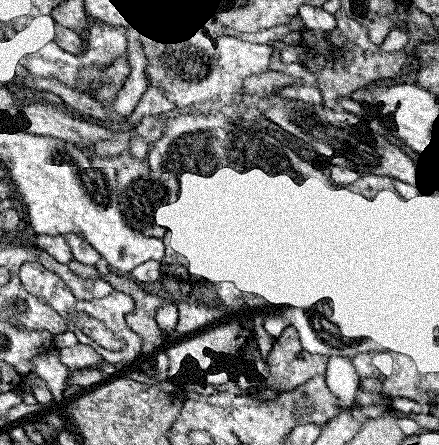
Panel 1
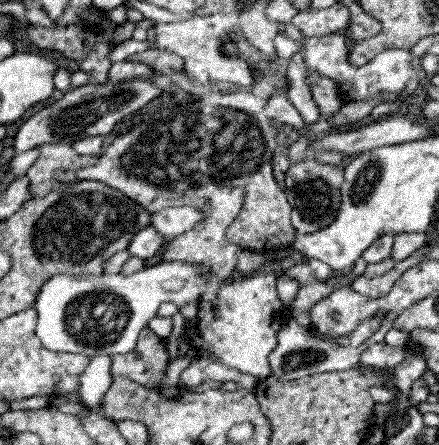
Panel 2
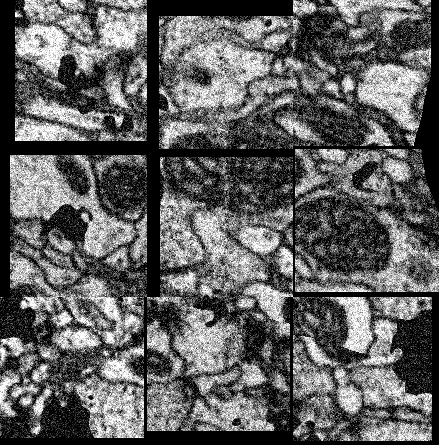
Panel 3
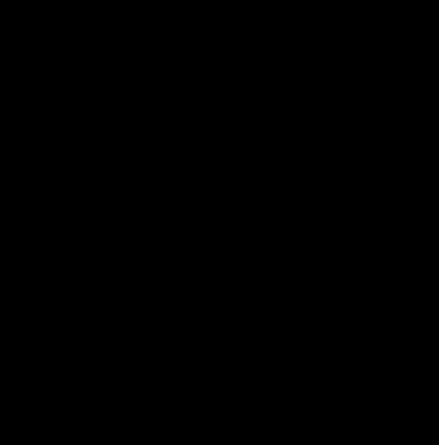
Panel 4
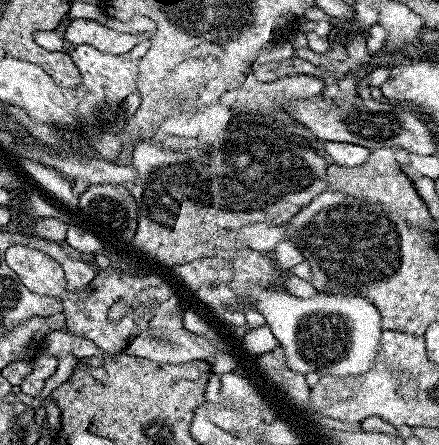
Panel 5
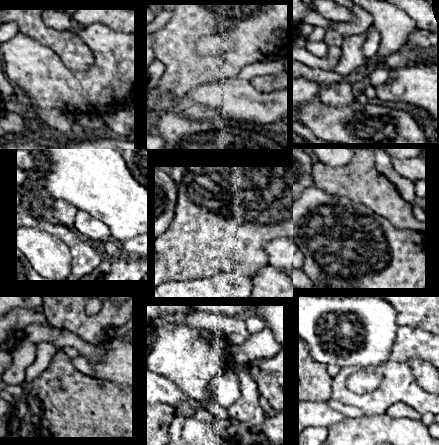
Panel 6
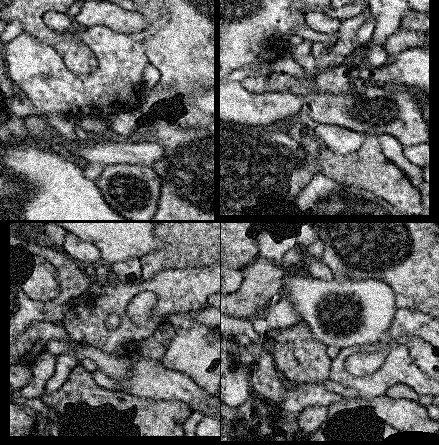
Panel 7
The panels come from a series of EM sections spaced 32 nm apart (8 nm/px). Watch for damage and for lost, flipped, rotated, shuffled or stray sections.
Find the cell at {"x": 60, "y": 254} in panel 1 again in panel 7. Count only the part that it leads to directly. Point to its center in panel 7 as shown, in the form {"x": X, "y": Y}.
{"x": 55, "y": 233}

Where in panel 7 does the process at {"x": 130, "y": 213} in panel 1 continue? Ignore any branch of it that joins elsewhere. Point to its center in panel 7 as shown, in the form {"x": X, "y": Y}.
{"x": 134, "y": 192}

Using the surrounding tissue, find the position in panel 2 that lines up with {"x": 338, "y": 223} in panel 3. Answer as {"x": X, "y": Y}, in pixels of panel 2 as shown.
{"x": 81, "y": 217}

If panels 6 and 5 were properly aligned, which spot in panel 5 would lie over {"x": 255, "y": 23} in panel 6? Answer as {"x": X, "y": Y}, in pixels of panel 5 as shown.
{"x": 242, "y": 43}

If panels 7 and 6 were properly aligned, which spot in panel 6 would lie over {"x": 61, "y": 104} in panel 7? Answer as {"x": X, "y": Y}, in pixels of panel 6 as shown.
{"x": 58, "y": 103}

